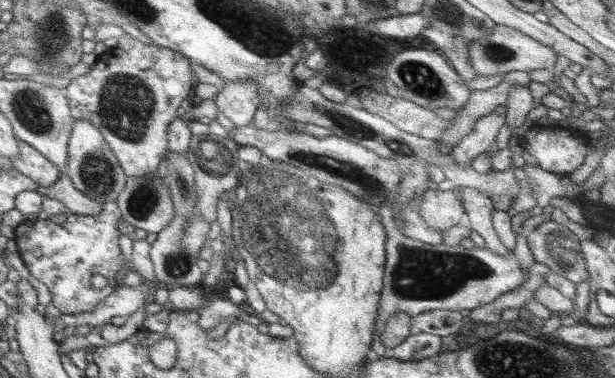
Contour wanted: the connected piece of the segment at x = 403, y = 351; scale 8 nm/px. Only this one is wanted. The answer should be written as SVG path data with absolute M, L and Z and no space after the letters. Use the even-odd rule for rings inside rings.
M416 333L416 335L410 335L406 341L402 341L400 345L396 345L390 351L390 355L400 361L420 361L440 353L438 351L440 345L442 345L440 337L430 333Z

